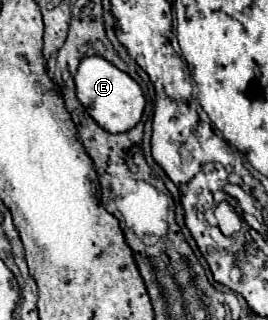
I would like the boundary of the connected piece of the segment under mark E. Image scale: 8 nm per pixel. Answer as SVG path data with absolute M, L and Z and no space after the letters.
M89 56L79 64L79 70L75 74L75 88L77 88L77 98L83 104L83 108L89 112L89 116L103 130L111 134L129 132L143 114L145 96L141 86L131 76L127 76L125 72L121 72L101 56Z

